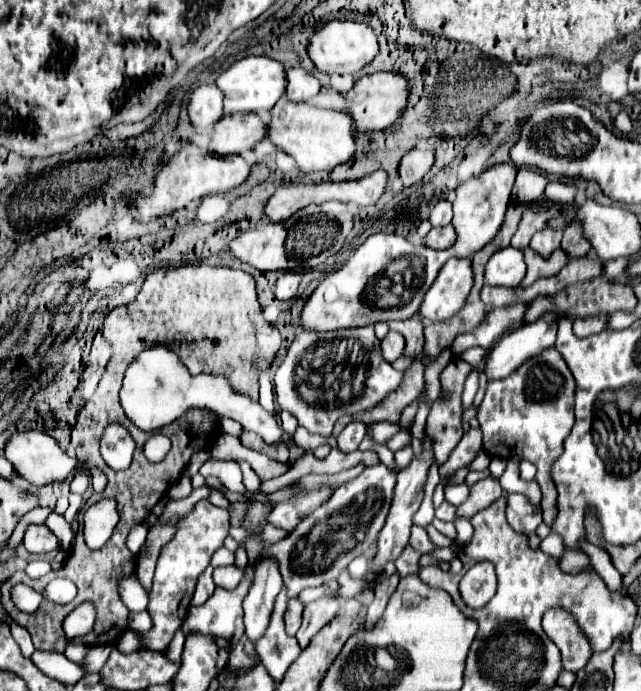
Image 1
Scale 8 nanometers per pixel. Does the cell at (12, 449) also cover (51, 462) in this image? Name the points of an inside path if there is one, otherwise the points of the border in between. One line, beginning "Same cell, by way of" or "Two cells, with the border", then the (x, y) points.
Same cell, by way of (32, 451)

